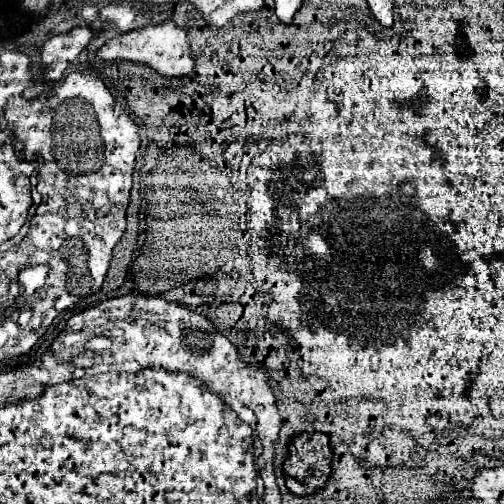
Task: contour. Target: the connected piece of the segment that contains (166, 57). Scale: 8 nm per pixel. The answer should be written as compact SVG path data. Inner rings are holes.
M171 20L157 26L143 26L141 30L118 35L103 45L97 55L107 62L118 59L151 66L165 78L187 78L193 72L187 34L181 28L177 28Z

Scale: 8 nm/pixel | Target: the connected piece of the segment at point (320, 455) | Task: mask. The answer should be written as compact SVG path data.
M299 432L293 436L283 472L287 488L297 496L313 494L323 488L331 472L329 438L319 432Z

